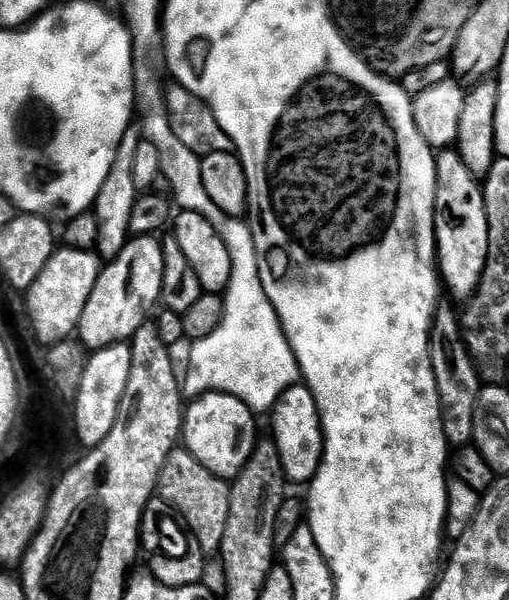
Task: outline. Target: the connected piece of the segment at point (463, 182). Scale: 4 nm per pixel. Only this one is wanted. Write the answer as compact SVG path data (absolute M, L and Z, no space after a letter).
M441 150L437 157L437 197L435 198L435 234L437 235L437 266L444 287L470 288L475 291L487 266L489 253L489 227L487 226L487 192L481 189L482 181L469 168L456 150Z

